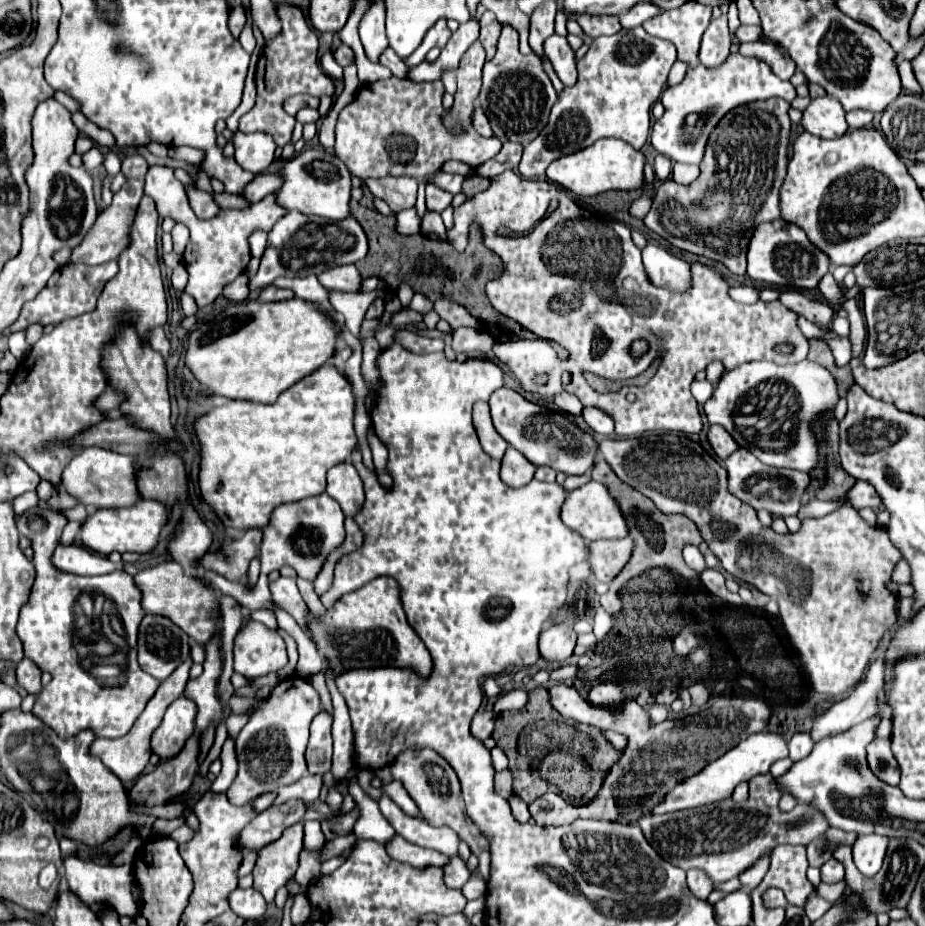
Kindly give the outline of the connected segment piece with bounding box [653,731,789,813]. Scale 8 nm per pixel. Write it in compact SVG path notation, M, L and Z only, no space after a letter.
M771 731L753 733L745 741L741 741L737 747L727 751L723 757L719 757L713 763L709 763L697 775L685 779L683 783L677 783L677 787L671 791L671 795L667 795L667 799L663 803L659 803L659 807L655 807L653 813L669 813L669 811L681 811L681 809L695 809L695 807L703 807L707 803L717 803L717 801L729 799L733 789L739 783L747 783L755 775L769 773L771 765L775 761L779 761L779 759L787 757L787 755L789 755L787 741L785 741L785 737L781 733L771 733Z

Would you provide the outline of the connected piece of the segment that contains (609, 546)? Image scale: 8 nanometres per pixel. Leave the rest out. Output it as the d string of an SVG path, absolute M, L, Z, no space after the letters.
M631 537L625 539L613 539L613 541L591 541L589 543L589 565L593 569L593 575L609 583L615 579L615 575L621 573L621 569L629 563L631 553L633 553L635 541Z

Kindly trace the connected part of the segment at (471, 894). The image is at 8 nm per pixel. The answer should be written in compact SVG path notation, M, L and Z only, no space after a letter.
M479 872L472 874L467 883L462 887L462 893L468 901L481 897L485 892L486 883Z

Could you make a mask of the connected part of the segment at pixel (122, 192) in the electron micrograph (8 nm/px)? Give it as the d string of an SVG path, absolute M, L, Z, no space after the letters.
M135 153L135 155L127 155L123 159L123 167L121 173L127 177L127 183L114 194L112 203L103 209L95 221L95 225L91 227L91 231L85 235L83 243L79 247L73 249L73 255L69 259L69 263L87 263L87 265L101 265L107 261L117 261L121 251L127 249L129 245L129 231L135 219L135 209L144 195L145 175L147 175L147 161L143 155Z

